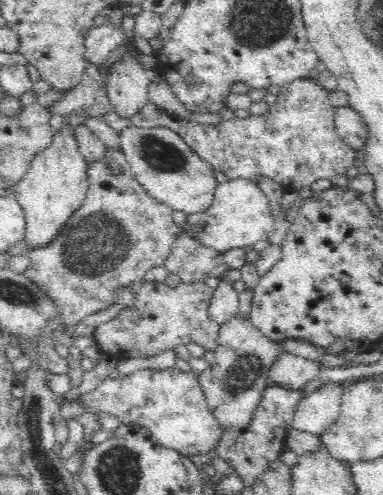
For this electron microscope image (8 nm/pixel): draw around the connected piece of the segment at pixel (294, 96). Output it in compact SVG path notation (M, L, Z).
M311 78L299 79L281 86L277 100L263 116L249 115L246 118L221 120L220 125L204 125L162 111L153 103L147 104L139 116L131 120L131 125L139 128L167 127L182 135L183 140L214 170L224 173L229 179L243 178L257 182L260 177L267 177L278 183L283 189L299 191L303 187L316 184L317 180L331 179L345 175L357 160L357 150L351 148L335 130L336 108L331 105L328 91L323 90Z

